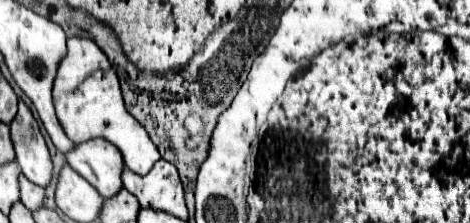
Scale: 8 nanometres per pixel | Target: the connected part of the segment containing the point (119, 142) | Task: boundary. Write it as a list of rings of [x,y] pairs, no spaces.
[[[85,37],[67,39],[67,57],[61,61],[57,71],[53,101],[55,101],[57,117],[71,141],[83,143],[101,137],[113,143],[117,149],[121,149],[125,157],[125,165],[137,175],[149,173],[153,165],[161,159],[157,147],[149,139],[143,125],[127,113],[121,97],[117,73],[111,67],[107,55],[97,47],[95,41]]]

